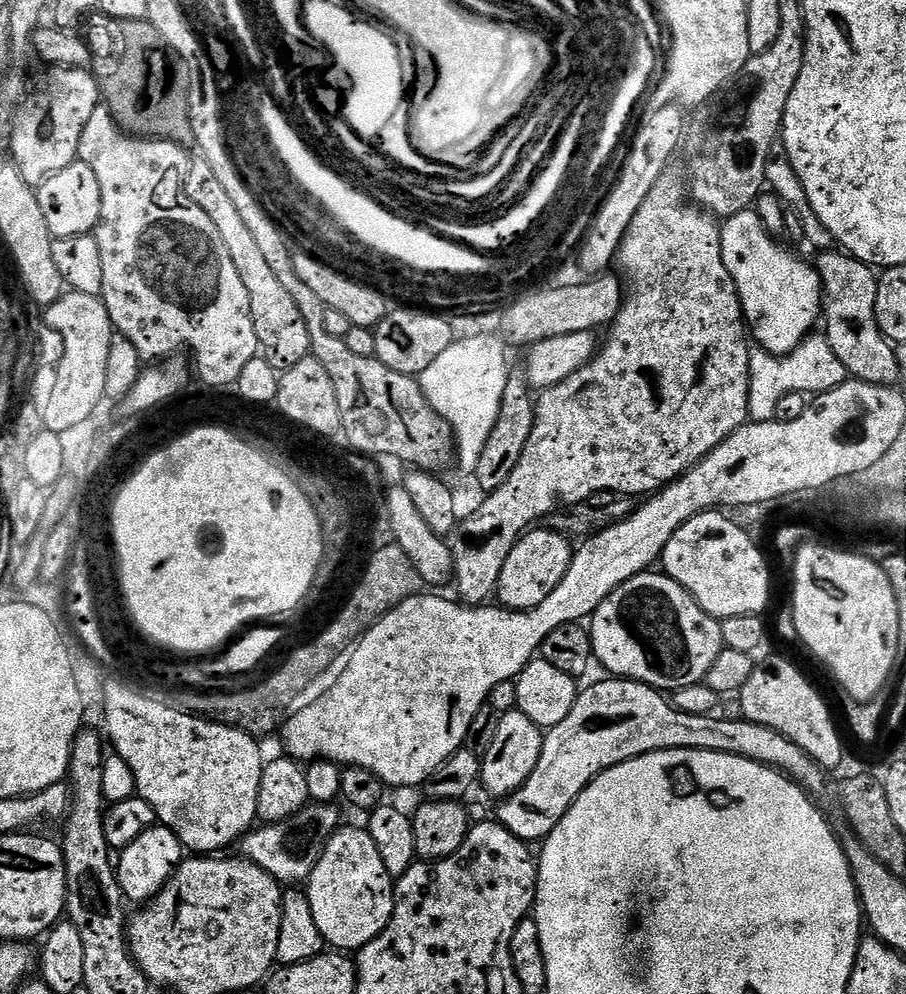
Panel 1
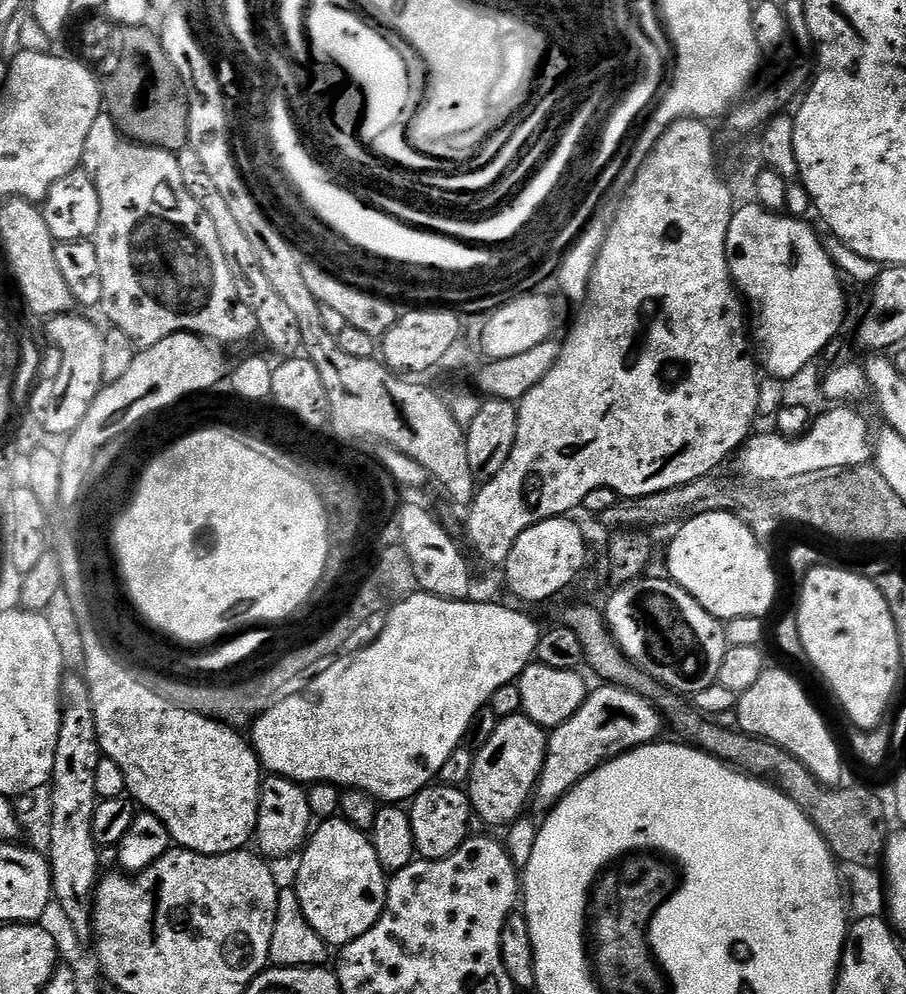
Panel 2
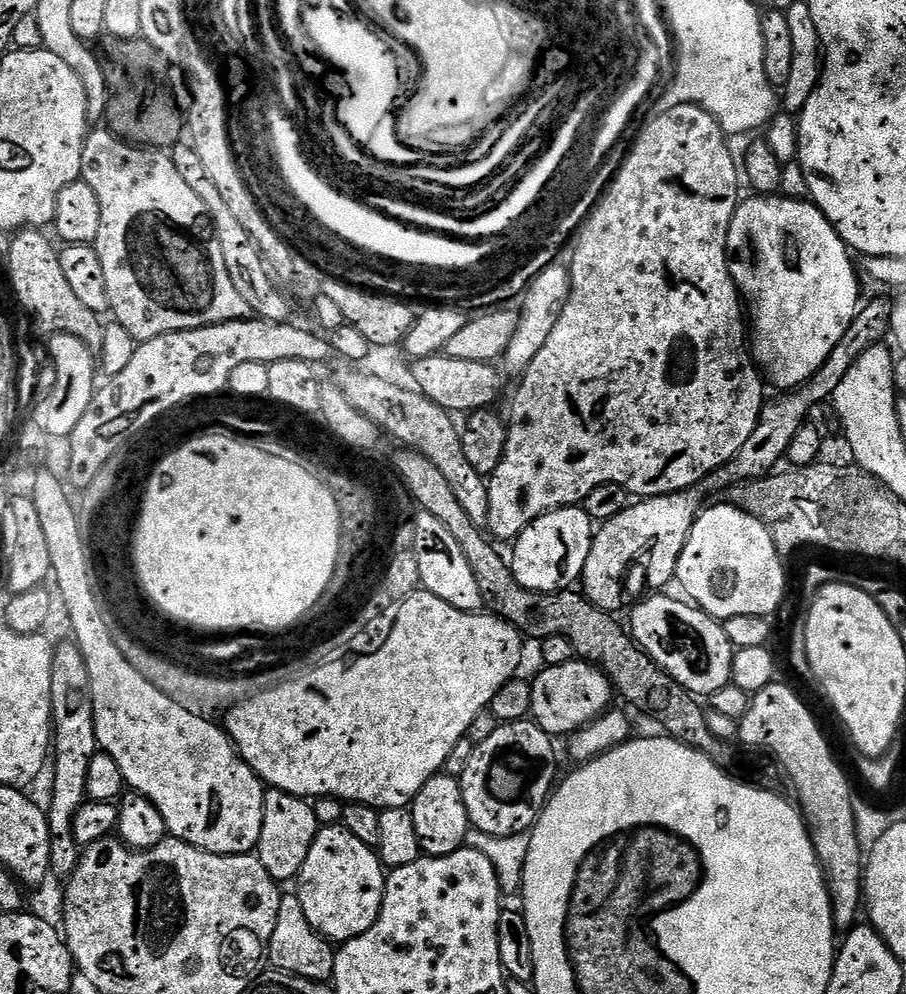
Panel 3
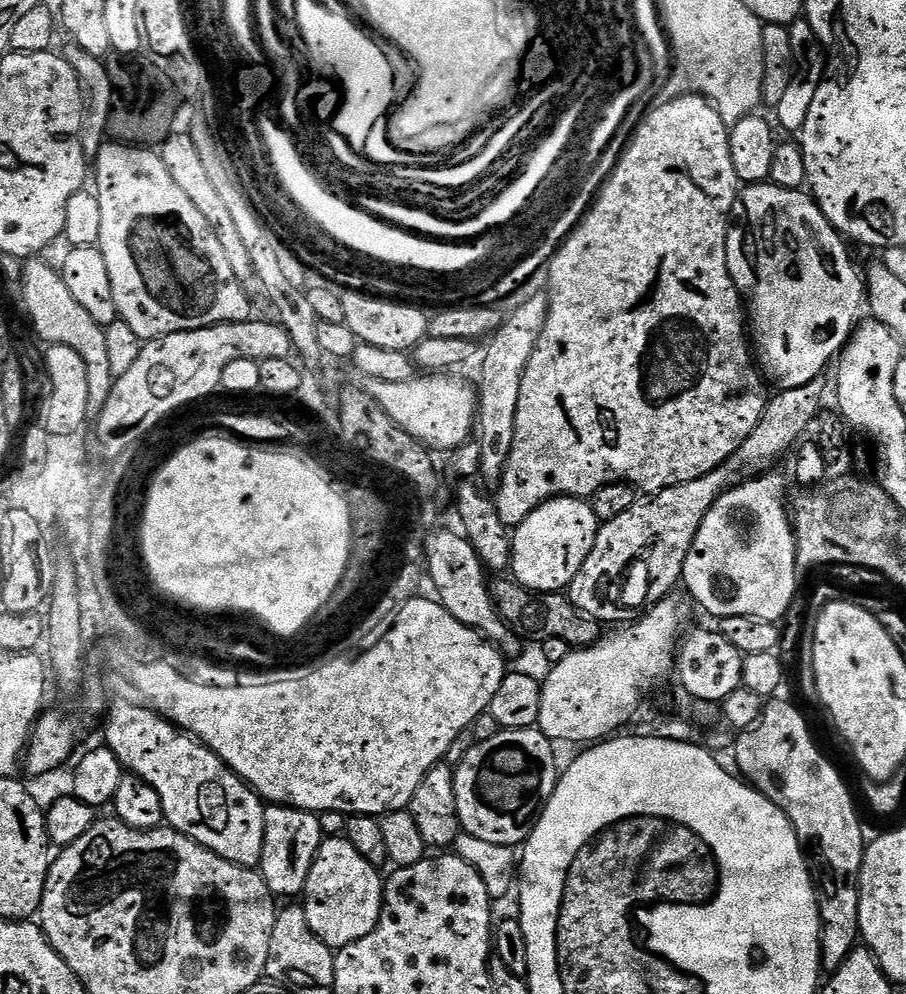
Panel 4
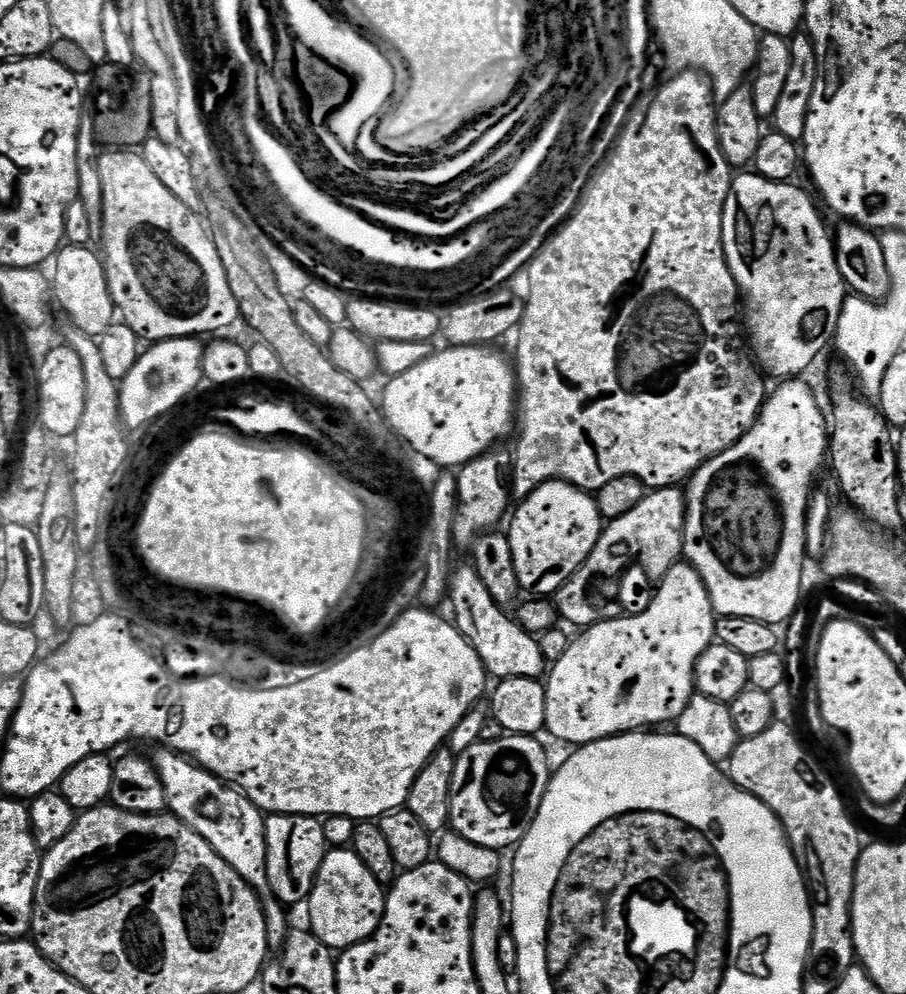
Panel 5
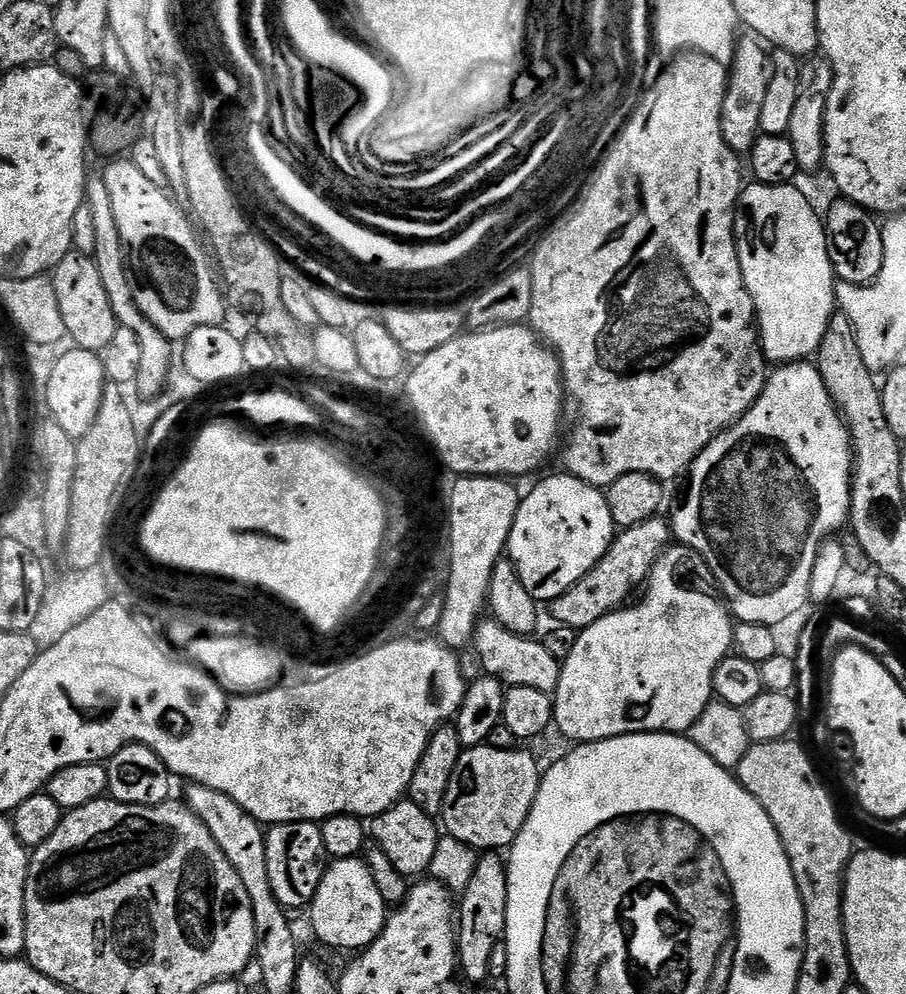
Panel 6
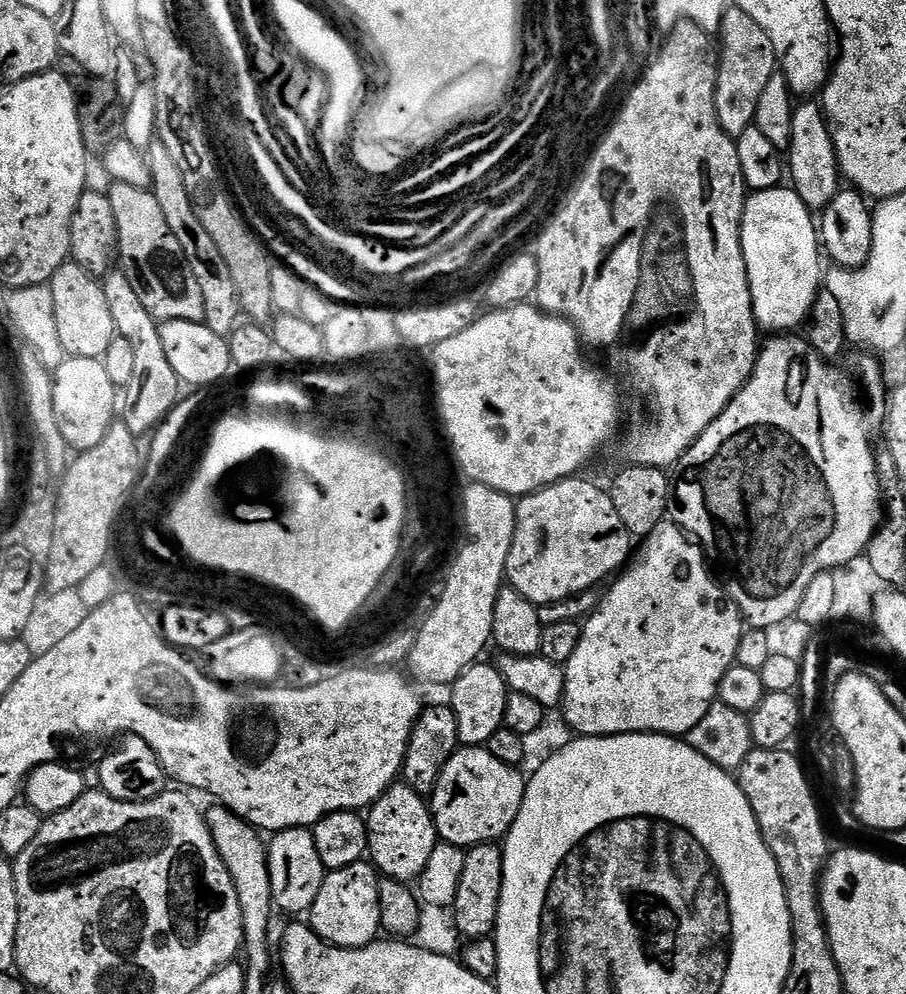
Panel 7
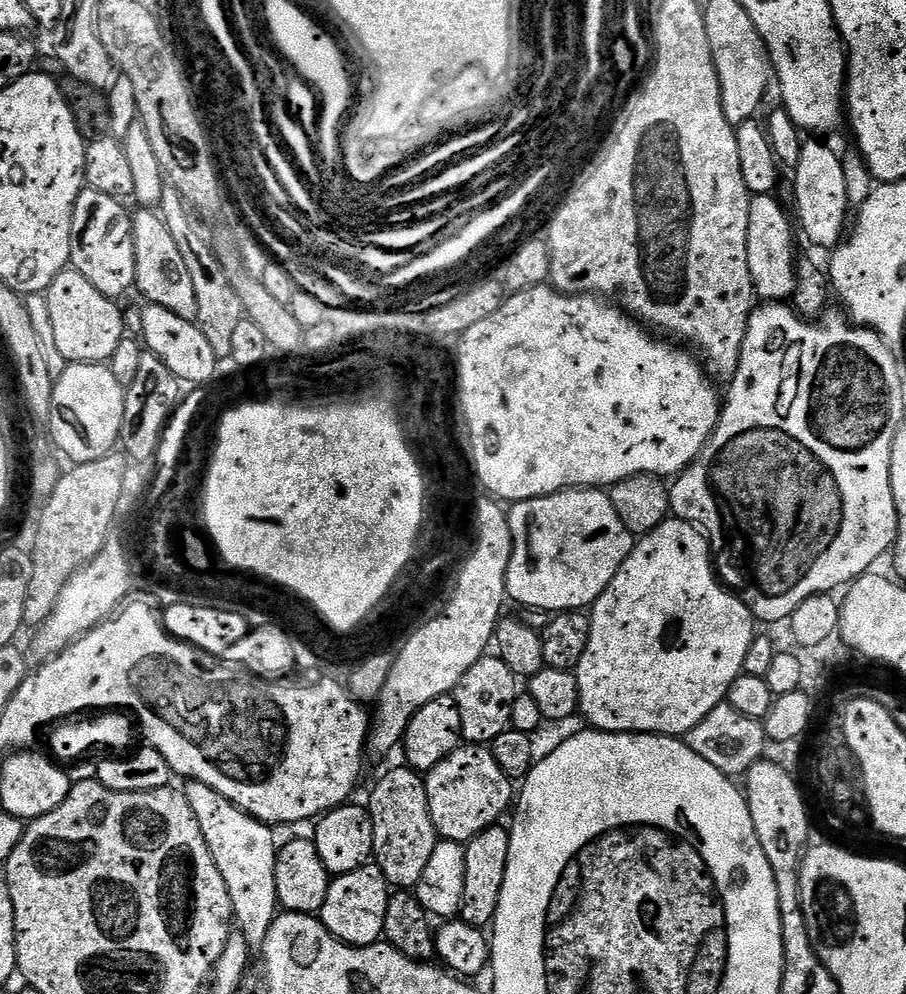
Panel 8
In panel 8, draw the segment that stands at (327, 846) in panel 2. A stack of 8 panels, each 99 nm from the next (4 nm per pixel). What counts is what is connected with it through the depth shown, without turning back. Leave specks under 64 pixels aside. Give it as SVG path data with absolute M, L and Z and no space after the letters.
M374 862L364 864L350 874L335 877L326 890L326 902L320 907L318 919L330 930L330 934L344 944L364 948L375 944L384 935L386 906L390 895L388 879Z

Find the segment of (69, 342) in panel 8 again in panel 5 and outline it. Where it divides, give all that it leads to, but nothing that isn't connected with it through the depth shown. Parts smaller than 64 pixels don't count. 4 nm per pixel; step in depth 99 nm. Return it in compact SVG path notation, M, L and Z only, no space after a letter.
M65 243L54 257L56 273L51 273L50 281L55 303L60 303L61 308L72 319L70 321L71 325L86 334L99 338L102 334L106 334L106 330L110 330L112 324L117 323L118 313L114 298L110 294L110 286L108 285L106 270L104 269L104 257L97 249L96 252L94 249L95 247L85 246L83 244Z

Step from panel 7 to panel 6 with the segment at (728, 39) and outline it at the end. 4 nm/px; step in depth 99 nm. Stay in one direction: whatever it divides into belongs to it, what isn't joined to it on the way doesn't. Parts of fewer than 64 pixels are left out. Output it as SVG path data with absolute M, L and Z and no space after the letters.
M746 36L737 43L735 54L730 65L727 94L724 95L724 114L720 117L722 138L737 154L748 154L755 142L762 135L760 119L762 118L762 103L765 102L768 89L768 67L770 60L768 52L757 39Z

